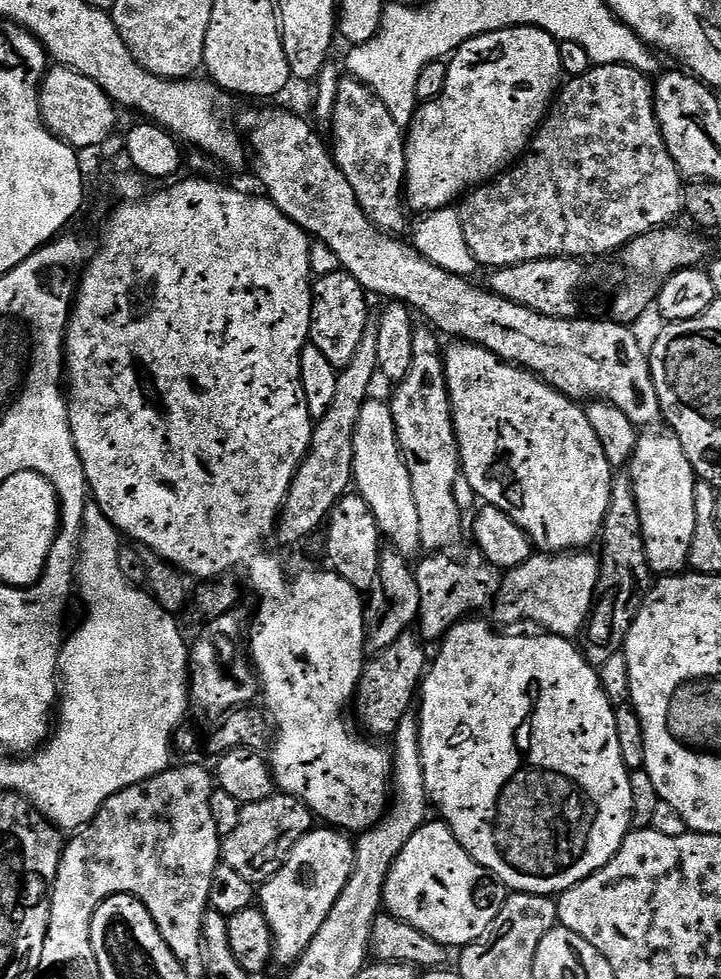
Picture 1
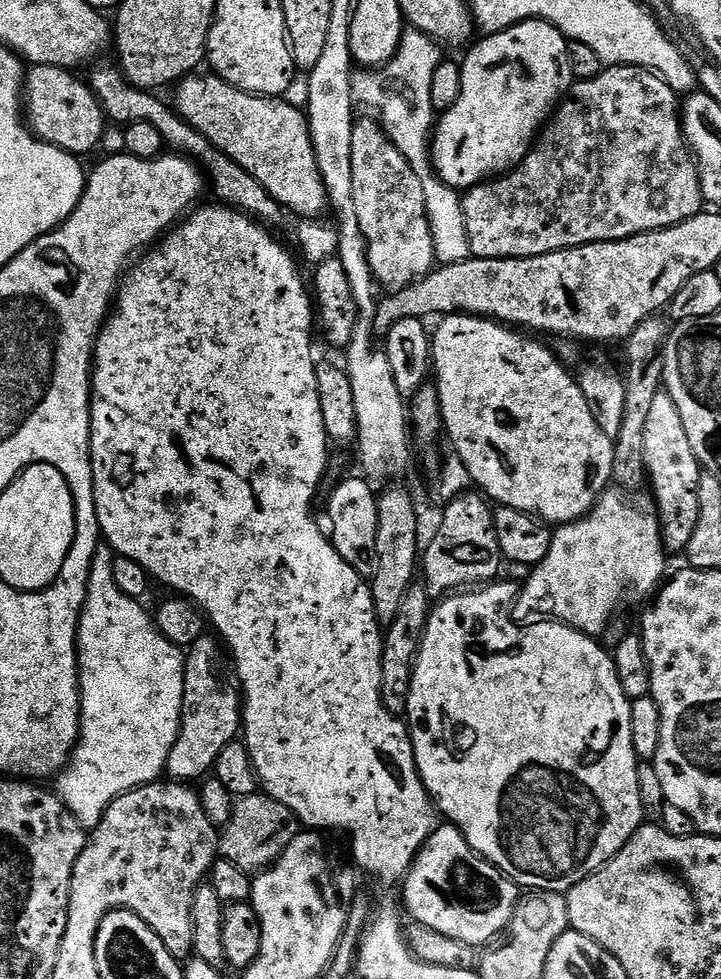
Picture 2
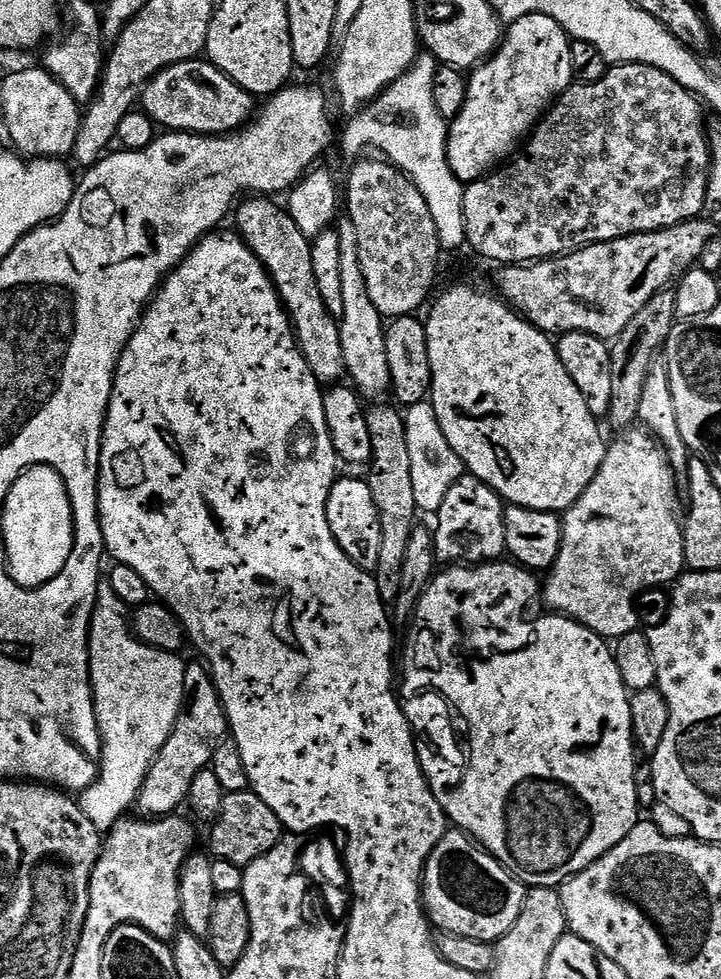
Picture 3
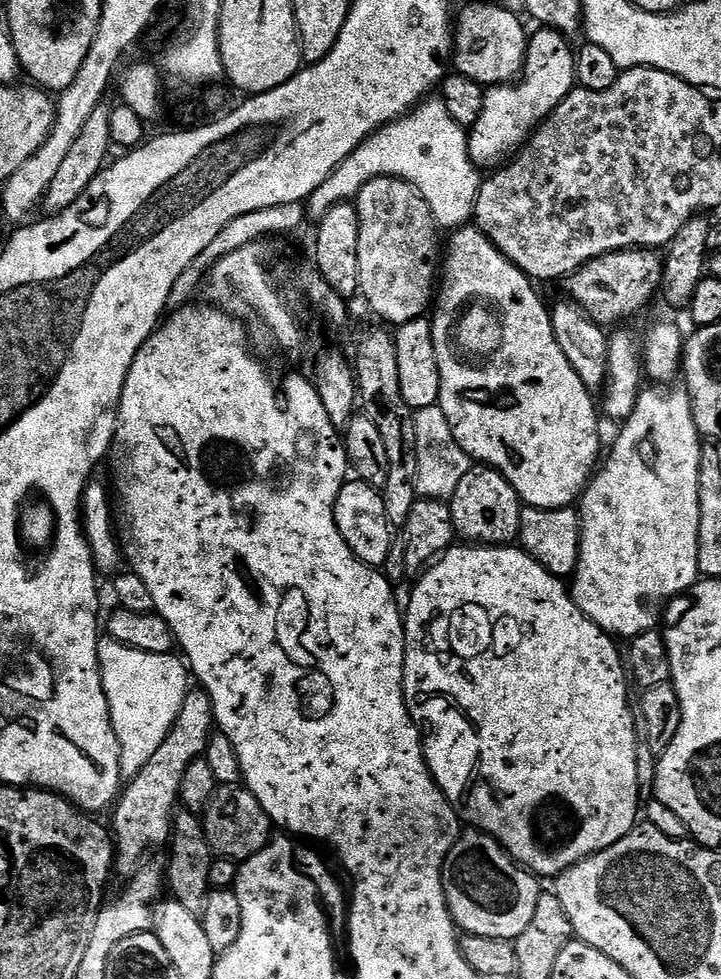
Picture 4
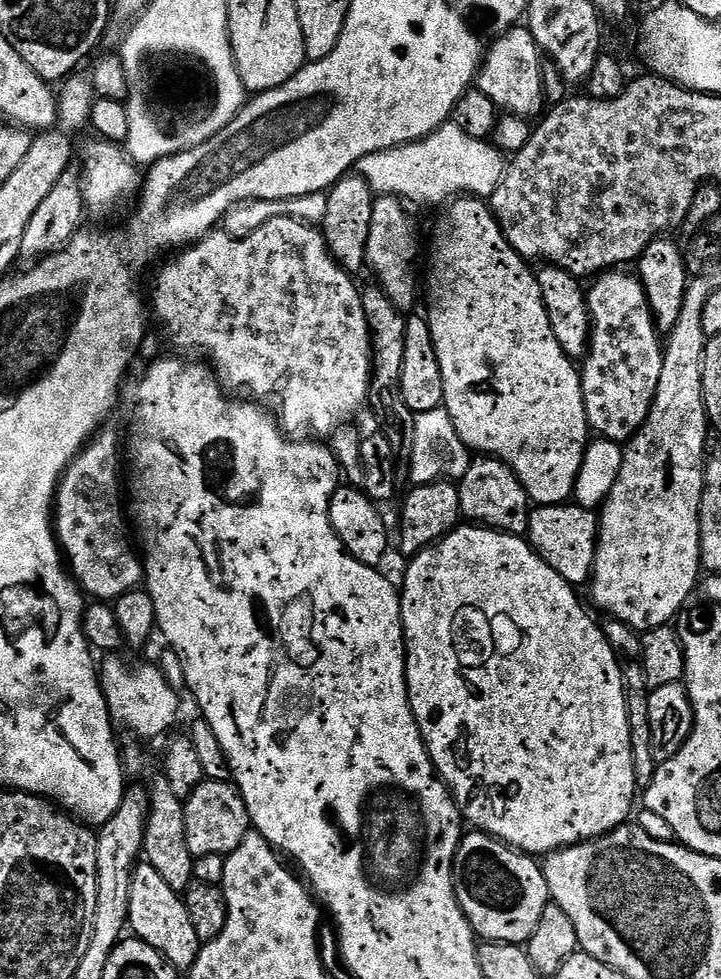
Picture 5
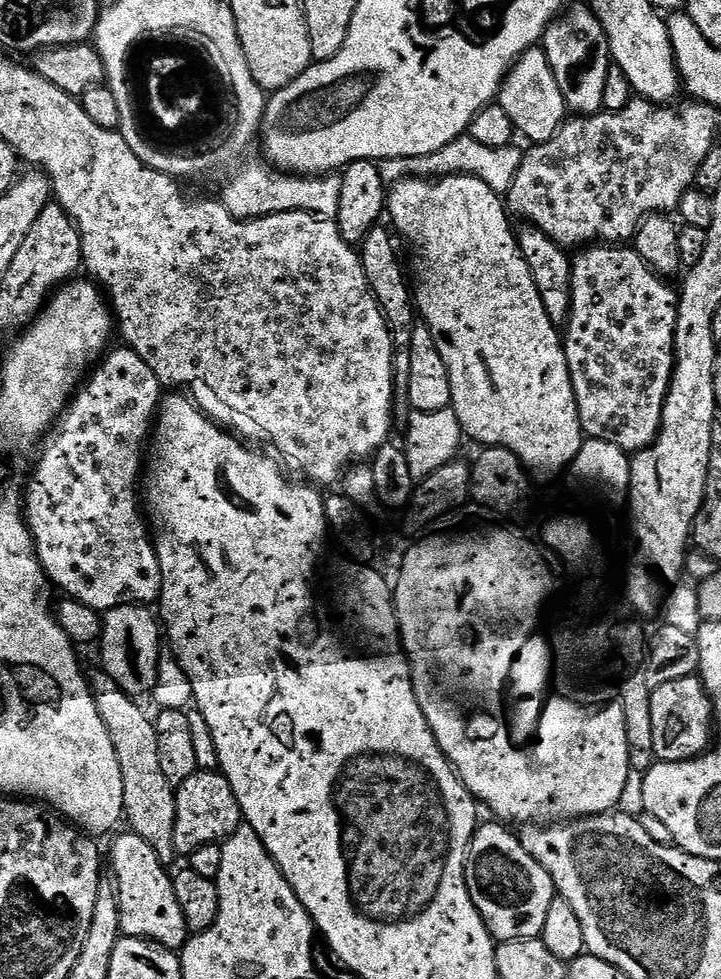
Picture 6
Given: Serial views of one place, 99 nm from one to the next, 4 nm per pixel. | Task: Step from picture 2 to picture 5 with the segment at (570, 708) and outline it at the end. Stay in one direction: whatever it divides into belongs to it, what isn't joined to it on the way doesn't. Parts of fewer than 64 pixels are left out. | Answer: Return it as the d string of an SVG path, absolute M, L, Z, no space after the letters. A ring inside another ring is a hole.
M457 526L448 535L433 544L431 548L423 548L417 556L411 557L407 561L408 569L404 572L404 588L400 592L400 613L404 623L404 643L406 645L406 659L408 661L408 701L412 707L414 718L420 727L420 733L424 739L424 744L428 748L428 756L436 768L436 774L448 786L449 792L456 800L460 808L460 815L473 829L487 832L489 836L496 837L497 840L504 841L510 848L525 853L533 858L547 857L550 852L558 852L561 848L569 848L571 844L584 844L587 840L597 840L615 828L621 827L624 820L632 812L632 803L637 803L638 789L636 786L636 775L634 774L634 758L632 757L632 739L630 738L630 722L628 721L628 692L624 688L624 672L620 669L620 664L616 661L616 652L612 649L610 641L604 637L604 632L592 621L592 616L580 605L580 600L576 597L577 589L566 583L562 577L546 562L542 562L539 554L532 549L524 536L512 536L508 532L502 532L495 528L485 528L483 526Z

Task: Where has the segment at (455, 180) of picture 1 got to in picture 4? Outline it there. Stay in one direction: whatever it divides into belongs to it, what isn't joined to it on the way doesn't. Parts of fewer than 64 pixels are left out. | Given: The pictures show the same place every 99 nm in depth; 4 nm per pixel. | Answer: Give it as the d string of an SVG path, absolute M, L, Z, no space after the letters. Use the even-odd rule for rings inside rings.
M541 27L536 31L540 32L533 31L528 38L523 72L515 82L492 86L485 91L482 114L478 114L478 120L468 132L468 156L481 170L495 170L515 156L528 143L529 136L540 127L541 122L572 93L573 88L577 87L576 54L573 45L568 45L571 44L569 37L563 32L555 32L553 28Z

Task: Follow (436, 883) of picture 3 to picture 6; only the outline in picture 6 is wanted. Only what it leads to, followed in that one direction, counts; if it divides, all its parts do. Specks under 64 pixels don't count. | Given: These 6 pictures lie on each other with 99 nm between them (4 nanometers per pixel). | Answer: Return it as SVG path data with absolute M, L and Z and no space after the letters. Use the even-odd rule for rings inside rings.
M481 823L477 827L476 836L468 851L466 886L470 890L470 898L497 941L534 940L543 937L546 914L549 913L550 906L558 899L554 882L550 874L546 874L544 867L521 846L519 835L515 831L509 830L503 823L491 823Z

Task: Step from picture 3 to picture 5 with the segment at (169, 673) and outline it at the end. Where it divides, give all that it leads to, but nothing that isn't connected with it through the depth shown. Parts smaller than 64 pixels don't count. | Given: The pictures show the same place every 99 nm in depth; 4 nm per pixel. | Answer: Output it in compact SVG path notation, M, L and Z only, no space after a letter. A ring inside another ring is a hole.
M108 668L102 672L102 687L108 710L132 732L140 736L160 736L180 712L180 696L156 668Z

